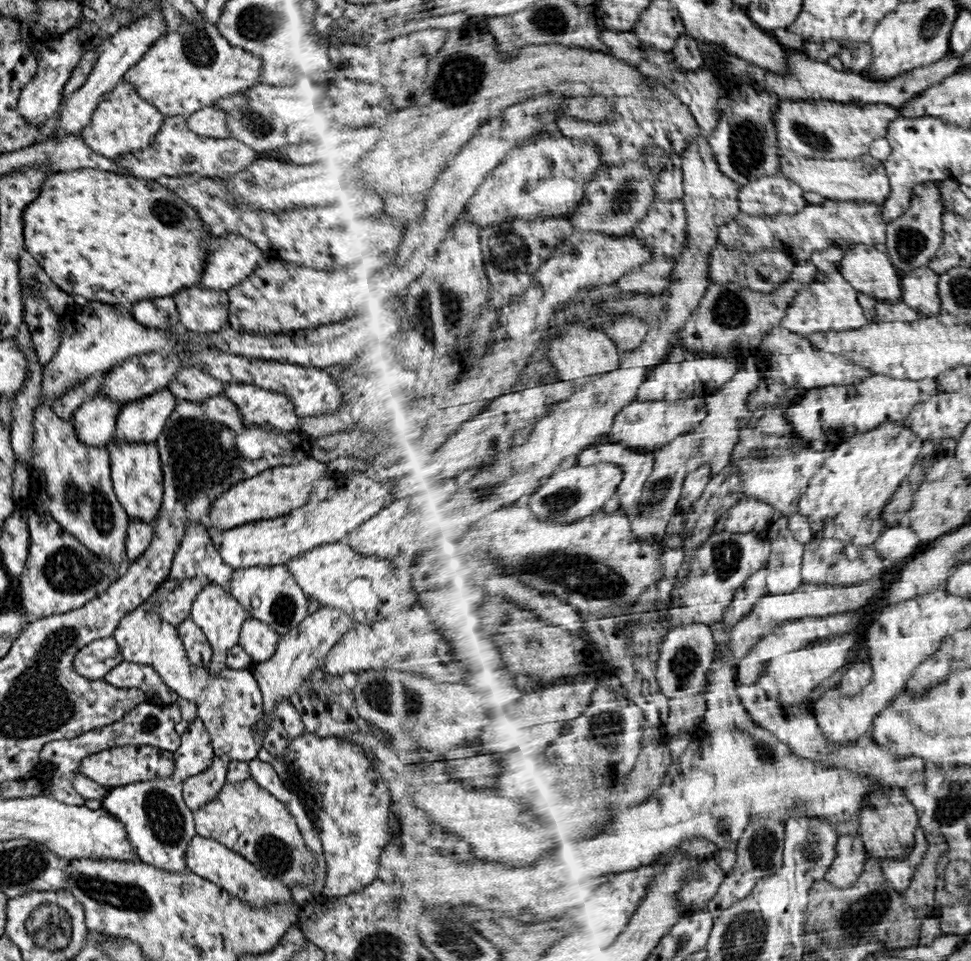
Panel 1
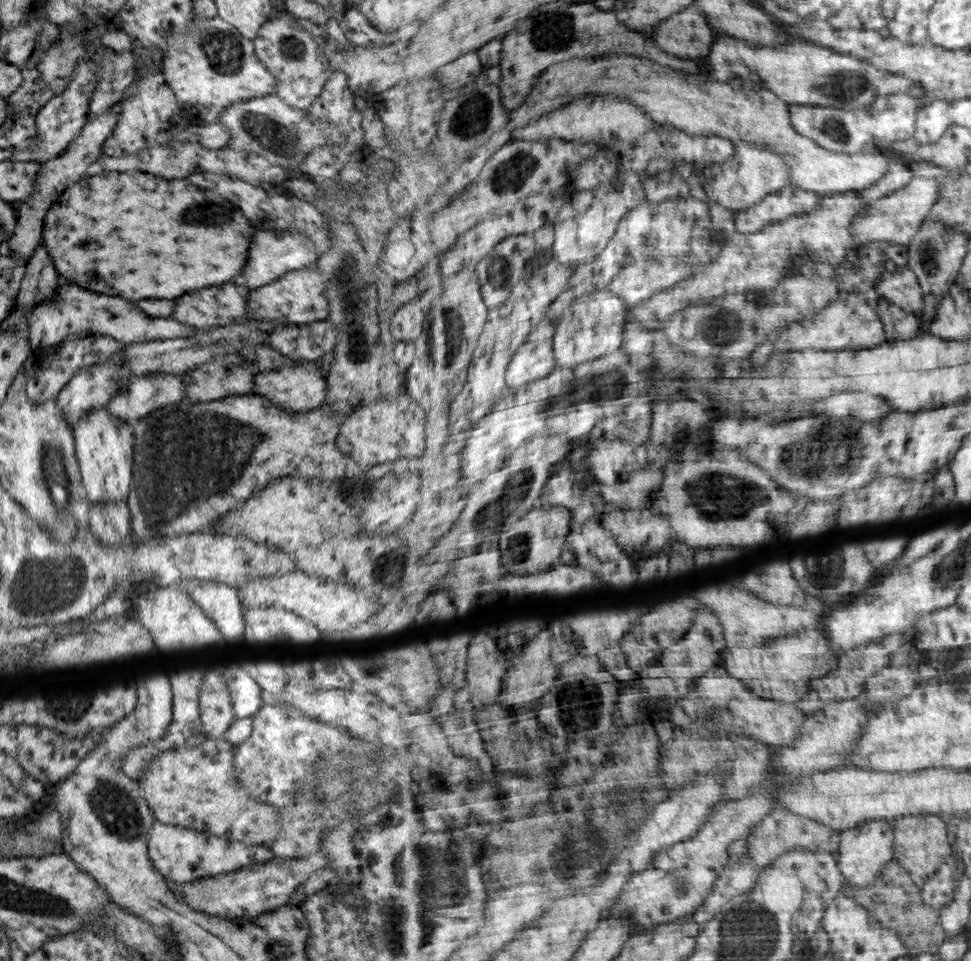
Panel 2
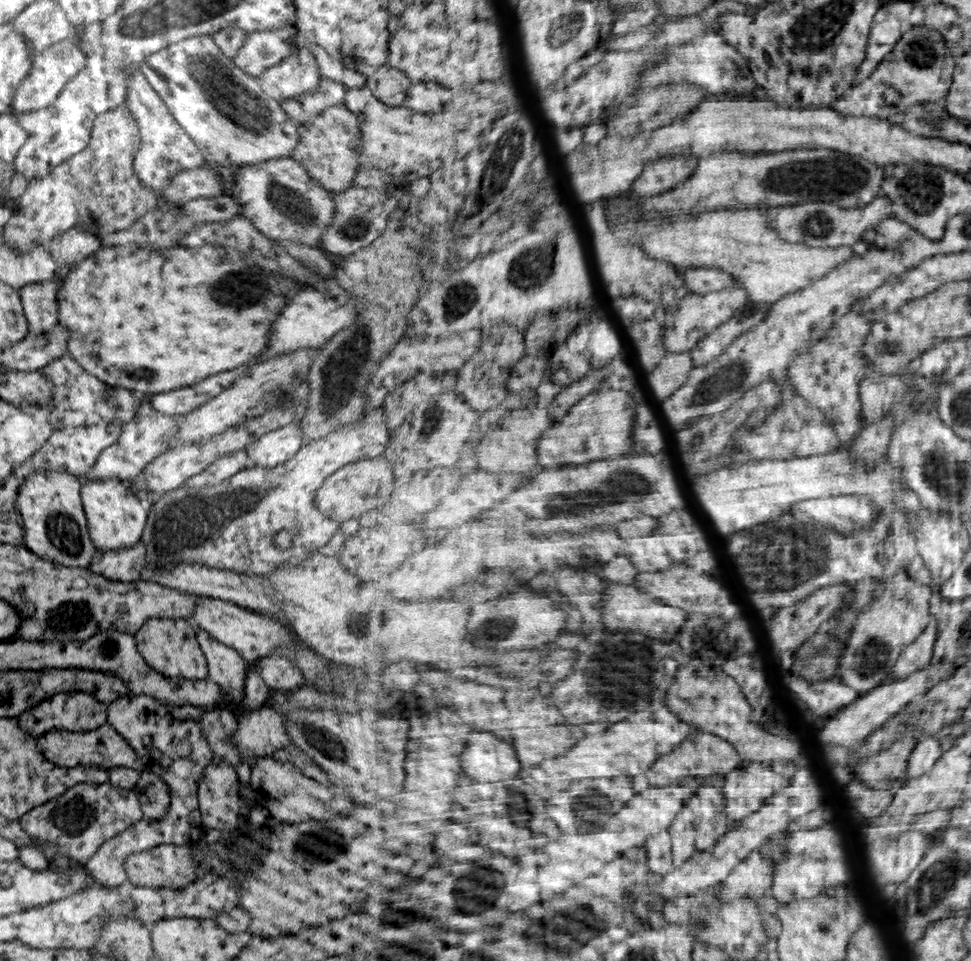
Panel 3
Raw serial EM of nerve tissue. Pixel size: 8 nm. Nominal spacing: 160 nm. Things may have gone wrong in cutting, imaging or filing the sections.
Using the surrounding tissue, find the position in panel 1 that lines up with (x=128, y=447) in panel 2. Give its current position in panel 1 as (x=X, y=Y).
(x=163, y=452)

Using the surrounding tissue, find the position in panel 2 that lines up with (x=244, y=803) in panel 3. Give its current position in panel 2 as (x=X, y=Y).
(x=257, y=704)

